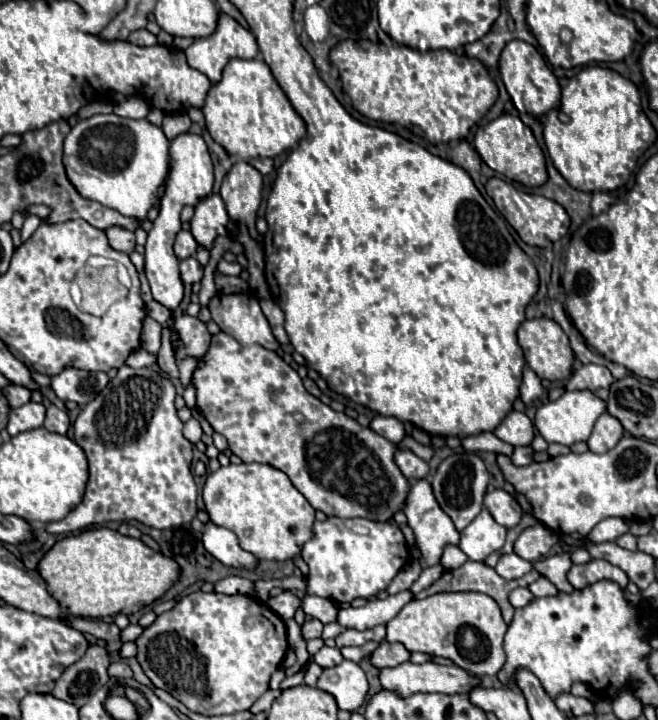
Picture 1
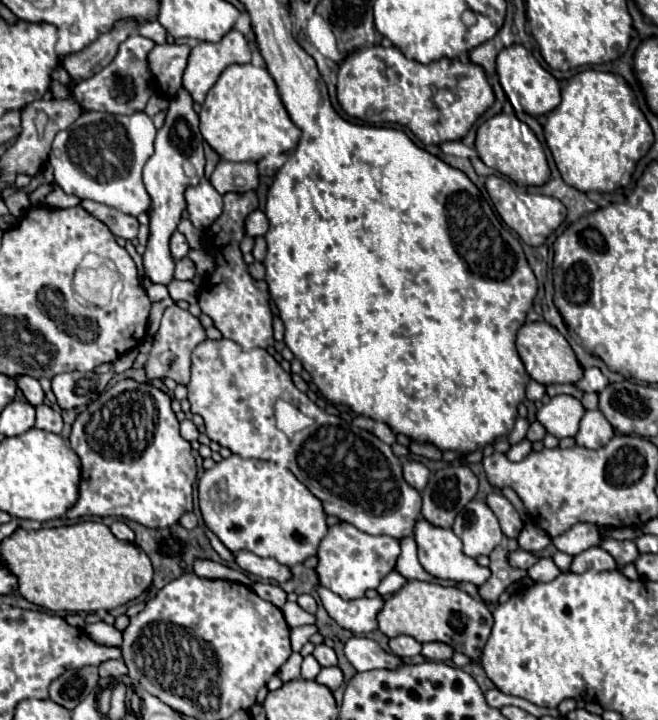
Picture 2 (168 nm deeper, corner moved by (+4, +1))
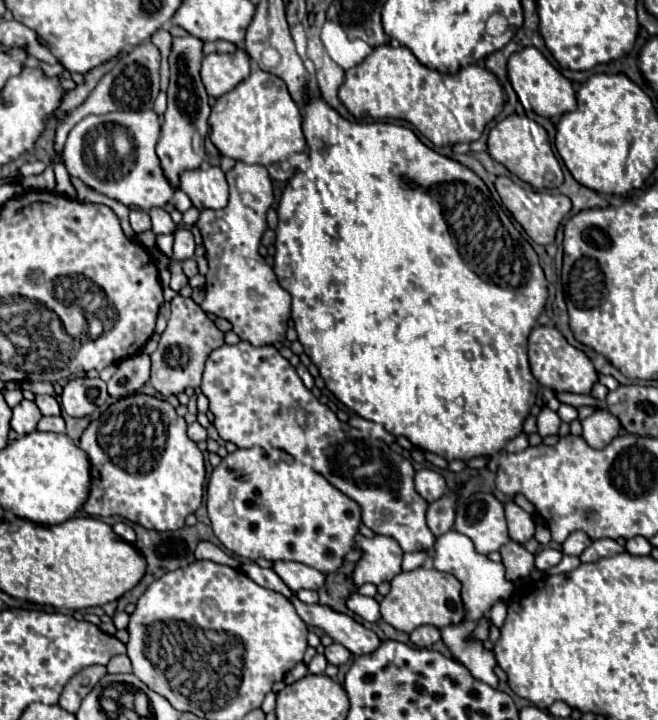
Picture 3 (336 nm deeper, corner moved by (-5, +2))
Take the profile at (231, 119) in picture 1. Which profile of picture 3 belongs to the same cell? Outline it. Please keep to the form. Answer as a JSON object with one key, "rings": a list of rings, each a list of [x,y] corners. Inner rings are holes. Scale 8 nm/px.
{"rings":[[[259,68],[237,88],[217,98],[209,116],[209,138],[223,156],[263,166],[283,162],[307,147],[299,106],[293,102],[285,82]]]}

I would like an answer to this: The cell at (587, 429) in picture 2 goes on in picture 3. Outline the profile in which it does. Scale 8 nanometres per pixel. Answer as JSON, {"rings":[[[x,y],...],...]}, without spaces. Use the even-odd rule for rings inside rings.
{"rings":[[[595,410],[583,422],[583,438],[591,448],[605,448],[621,430],[621,422],[607,410]]]}

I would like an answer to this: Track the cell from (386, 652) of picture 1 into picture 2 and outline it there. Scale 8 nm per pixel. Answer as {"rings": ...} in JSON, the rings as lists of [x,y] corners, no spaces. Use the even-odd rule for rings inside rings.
{"rings":[[[396,637],[396,639],[390,639],[390,651],[402,659],[410,659],[410,657],[416,657],[420,653],[422,645],[418,641],[414,641],[412,637]]]}

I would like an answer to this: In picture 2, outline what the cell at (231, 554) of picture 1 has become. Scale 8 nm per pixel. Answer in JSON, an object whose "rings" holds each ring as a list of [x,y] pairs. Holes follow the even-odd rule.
{"rings":[[[236,551],[232,555],[242,571],[252,573],[260,579],[272,579],[278,583],[284,583],[286,579],[290,579],[290,569],[286,565],[280,565],[274,559],[262,559],[250,551]]]}

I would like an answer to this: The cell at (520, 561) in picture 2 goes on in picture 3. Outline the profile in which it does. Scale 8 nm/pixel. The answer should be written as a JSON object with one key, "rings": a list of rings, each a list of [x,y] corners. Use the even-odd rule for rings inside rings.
{"rings":[[[543,548],[535,554],[535,566],[539,570],[549,570],[553,566],[557,566],[561,562],[563,554],[559,550],[553,550],[553,548]]]}

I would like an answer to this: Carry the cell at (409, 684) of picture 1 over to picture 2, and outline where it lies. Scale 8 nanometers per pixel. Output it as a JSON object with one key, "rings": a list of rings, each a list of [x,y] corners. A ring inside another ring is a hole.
{"rings":[[[352,637],[344,645],[344,653],[346,653],[348,661],[356,667],[358,673],[382,669],[382,667],[402,667],[402,663],[404,663],[396,655],[380,649],[380,645],[376,641],[366,639],[366,637]]]}

